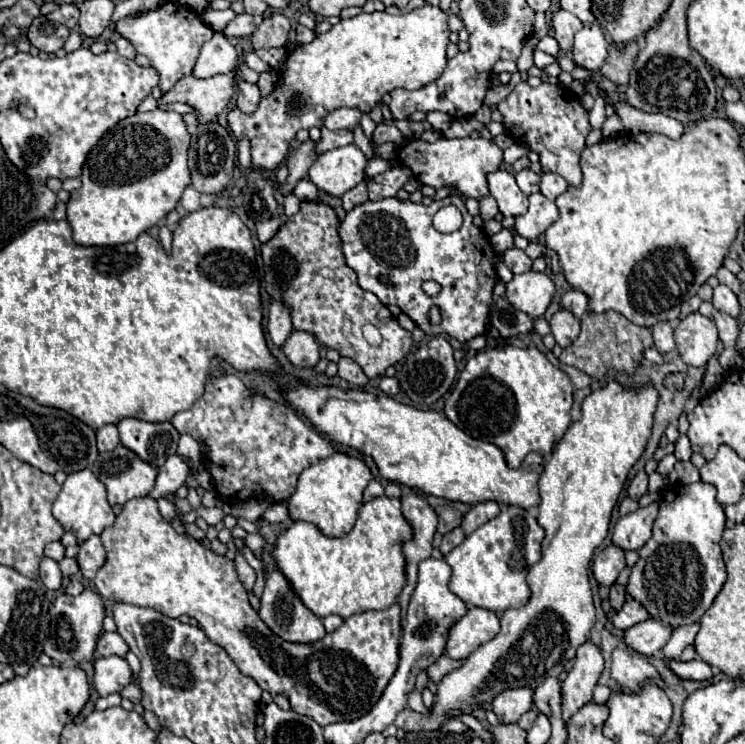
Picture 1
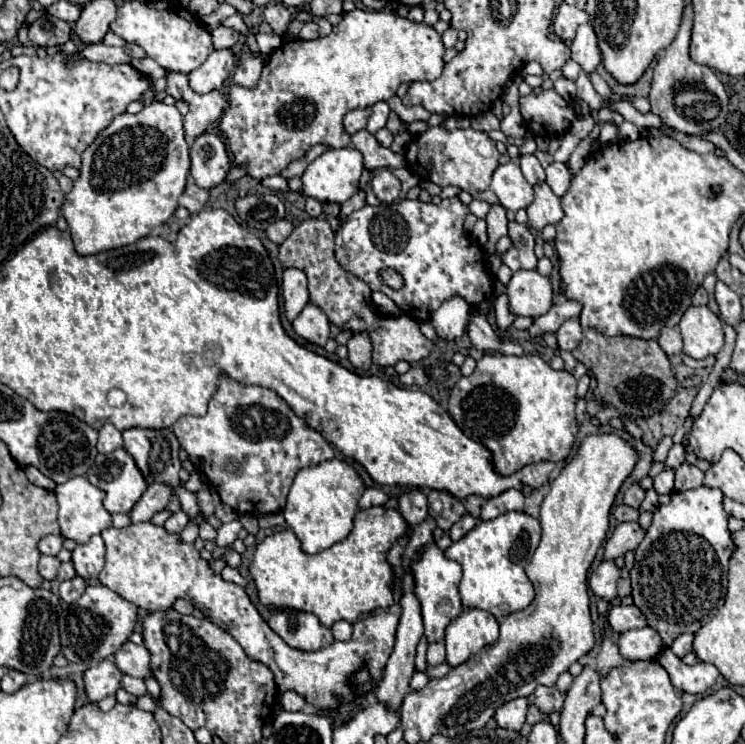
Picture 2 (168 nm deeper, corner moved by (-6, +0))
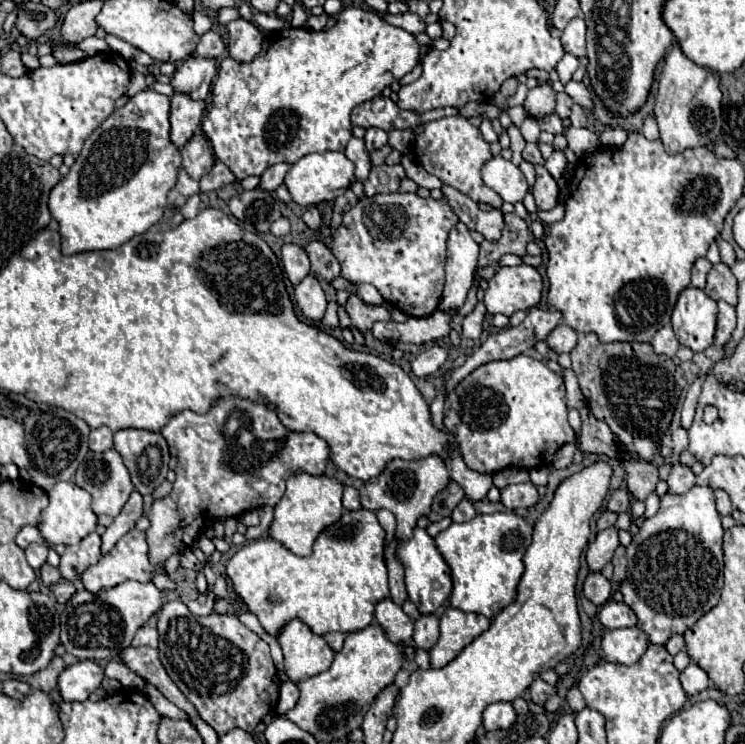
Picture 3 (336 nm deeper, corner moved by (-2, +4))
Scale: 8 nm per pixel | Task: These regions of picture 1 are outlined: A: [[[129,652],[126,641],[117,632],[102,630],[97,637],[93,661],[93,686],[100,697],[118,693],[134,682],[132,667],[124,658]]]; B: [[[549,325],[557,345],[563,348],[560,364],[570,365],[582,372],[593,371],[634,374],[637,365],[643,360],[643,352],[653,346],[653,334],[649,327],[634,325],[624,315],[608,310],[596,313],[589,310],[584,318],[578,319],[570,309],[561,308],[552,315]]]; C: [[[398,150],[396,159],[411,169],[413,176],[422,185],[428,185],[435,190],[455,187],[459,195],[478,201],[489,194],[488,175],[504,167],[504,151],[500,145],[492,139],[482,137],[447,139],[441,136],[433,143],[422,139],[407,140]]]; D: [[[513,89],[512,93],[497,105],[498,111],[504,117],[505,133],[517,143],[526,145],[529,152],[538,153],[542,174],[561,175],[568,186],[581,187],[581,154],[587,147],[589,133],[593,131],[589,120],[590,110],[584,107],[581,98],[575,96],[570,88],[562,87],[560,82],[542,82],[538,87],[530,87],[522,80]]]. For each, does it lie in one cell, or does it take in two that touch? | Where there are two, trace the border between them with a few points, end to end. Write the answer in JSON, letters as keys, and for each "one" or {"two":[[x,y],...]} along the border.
{"A":{"two":[[123,657],[118,654],[110,654],[95,658]]},"B":{"two":[[581,319],[579,333],[574,340],[563,348]]},"C":"one","D":"one"}

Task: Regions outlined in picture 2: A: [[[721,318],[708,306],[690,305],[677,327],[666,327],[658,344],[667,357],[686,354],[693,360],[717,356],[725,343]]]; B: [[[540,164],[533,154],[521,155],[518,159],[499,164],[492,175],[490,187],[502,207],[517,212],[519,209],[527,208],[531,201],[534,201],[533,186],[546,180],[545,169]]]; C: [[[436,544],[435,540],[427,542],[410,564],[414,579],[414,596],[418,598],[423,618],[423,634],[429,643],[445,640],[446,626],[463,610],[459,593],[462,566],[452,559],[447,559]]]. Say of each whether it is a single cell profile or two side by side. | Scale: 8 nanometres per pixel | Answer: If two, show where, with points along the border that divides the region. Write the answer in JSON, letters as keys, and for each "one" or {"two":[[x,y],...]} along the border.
{"A":{"two":[[677,325],[681,334],[683,353]]},"B":{"two":[[518,159],[523,177],[532,186]]},"C":"one"}

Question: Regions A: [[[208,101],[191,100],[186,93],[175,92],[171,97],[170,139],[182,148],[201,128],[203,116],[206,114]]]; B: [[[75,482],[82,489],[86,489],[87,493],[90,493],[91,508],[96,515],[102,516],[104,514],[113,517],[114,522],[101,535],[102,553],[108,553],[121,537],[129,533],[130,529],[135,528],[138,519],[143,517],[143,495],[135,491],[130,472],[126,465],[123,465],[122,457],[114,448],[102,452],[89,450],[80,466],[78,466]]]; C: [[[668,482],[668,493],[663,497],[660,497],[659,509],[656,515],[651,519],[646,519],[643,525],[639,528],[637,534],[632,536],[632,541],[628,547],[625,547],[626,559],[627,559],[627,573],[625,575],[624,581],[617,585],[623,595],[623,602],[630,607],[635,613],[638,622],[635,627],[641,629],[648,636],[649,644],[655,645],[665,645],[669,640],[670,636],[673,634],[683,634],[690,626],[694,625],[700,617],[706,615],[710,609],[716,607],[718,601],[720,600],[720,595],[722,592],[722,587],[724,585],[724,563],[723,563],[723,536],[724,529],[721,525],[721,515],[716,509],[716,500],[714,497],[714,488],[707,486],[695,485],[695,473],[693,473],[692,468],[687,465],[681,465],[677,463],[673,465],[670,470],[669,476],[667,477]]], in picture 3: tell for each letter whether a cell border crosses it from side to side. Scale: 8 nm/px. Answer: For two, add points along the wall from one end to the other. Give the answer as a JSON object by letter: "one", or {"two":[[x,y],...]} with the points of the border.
{"A":"one","B":{"two":[[134,491],[124,504],[113,518]]},"C":{"two":[[695,486],[692,486],[686,492],[668,492]]}}

